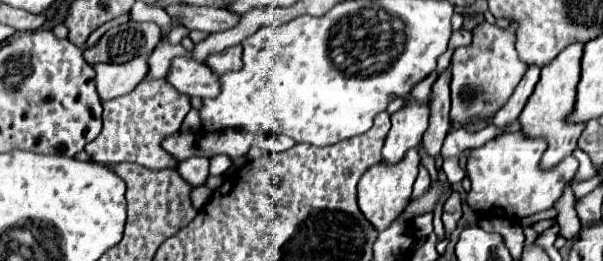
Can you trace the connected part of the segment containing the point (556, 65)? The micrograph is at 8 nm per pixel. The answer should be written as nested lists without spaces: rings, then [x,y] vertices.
[[[575,43],[575,45],[569,45],[567,49],[563,49],[563,53],[559,53],[559,57],[555,57],[555,61],[551,65],[545,65],[541,69],[541,79],[535,85],[533,95],[529,97],[525,109],[519,115],[521,133],[525,137],[547,141],[547,149],[539,163],[541,169],[551,169],[551,167],[559,165],[565,157],[573,155],[573,151],[577,149],[577,139],[579,139],[581,131],[585,129],[583,123],[567,123],[565,121],[565,117],[571,113],[573,103],[575,103],[575,87],[579,81],[581,55],[583,55],[583,45]]]

